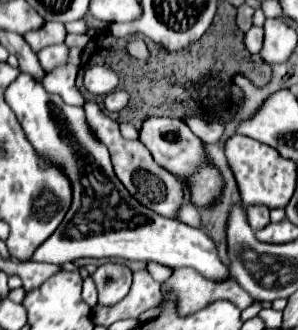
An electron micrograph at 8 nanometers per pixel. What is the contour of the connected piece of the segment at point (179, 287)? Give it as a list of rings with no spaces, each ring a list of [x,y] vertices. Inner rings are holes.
[[[176,268],[162,288],[170,288],[170,292],[174,290],[178,294],[180,314],[194,314],[214,300],[230,300],[242,310],[254,302],[234,278],[208,280],[194,268]]]

